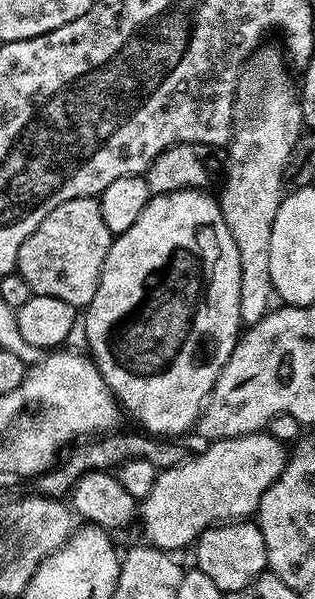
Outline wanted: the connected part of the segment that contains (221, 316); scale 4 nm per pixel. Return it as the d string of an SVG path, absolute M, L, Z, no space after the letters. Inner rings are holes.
M192 188L171 194L150 195L147 206L143 206L143 214L139 214L139 219L123 234L114 236L113 245L107 250L107 258L103 262L101 280L97 284L95 298L91 298L91 302L83 312L85 343L93 363L103 374L117 403L128 415L130 412L145 427L142 429L154 438L181 438L184 432L194 431L196 422L201 416L201 409L209 399L227 358L231 358L243 328L239 314L239 278L241 277L239 250L235 246L235 238L231 238L231 230L227 230L227 222L221 213L218 197L208 196L209 194L208 191Z

